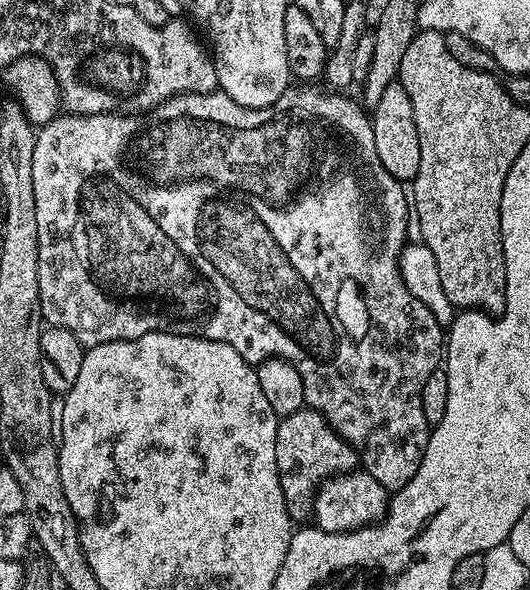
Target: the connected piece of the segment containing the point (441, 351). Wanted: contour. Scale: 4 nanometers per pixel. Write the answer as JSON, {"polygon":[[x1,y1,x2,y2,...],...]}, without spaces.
{"polygon":[[320,86,289,87,278,102,265,108,238,106,234,98,217,90,171,96,156,108,139,114,99,112,89,116,53,116,49,124,37,131,34,146,40,314,51,327,70,330,70,334,89,349,106,342,169,331,168,311,176,296,176,284,196,284,192,288,192,300,200,304,204,317,182,321,179,335,199,334,206,340,226,342,226,346,234,346,245,362,253,366,273,358,290,362,290,366,302,374,305,405,322,414,328,425,356,449,363,471,378,478,389,493,395,494,414,478,428,445,430,426,426,414,422,414,422,386,426,386,426,378,441,367,446,352,446,332,428,307,406,290,400,277,400,254,408,240,410,200,405,185,388,173,374,150,371,119,359,103,356,105,344,97,347,95,316,87]]}

